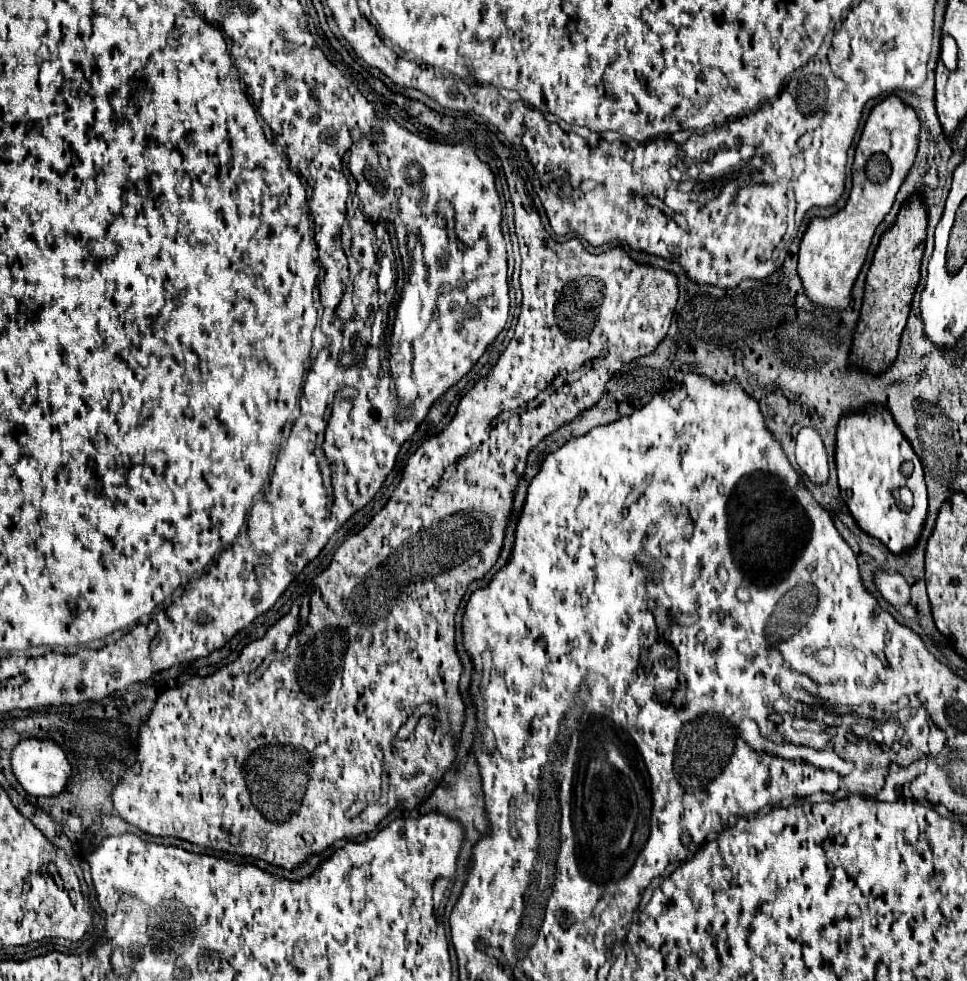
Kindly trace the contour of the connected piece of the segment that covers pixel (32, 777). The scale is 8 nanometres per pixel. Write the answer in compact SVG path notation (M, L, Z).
M23 739L13 749L11 767L19 783L29 795L35 797L57 797L67 789L73 773L73 765L67 761L67 753L51 739Z

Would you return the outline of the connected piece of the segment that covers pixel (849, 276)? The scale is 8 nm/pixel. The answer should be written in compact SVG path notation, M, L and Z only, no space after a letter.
M889 95L873 107L863 127L855 161L851 167L853 187L847 205L831 217L813 217L799 245L799 277L813 303L831 309L845 309L851 287L865 263L871 239L883 217L891 211L895 195L913 167L917 153L919 119L913 107L905 105L897 95Z

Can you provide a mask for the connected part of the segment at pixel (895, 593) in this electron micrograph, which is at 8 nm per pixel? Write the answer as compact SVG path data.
M877 573L875 575L875 581L877 581L877 587L881 591L881 595L895 607L901 607L901 605L911 605L911 591L909 591L909 585L907 581L899 575L899 573Z

